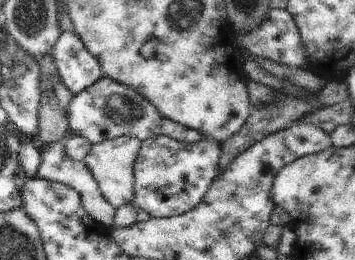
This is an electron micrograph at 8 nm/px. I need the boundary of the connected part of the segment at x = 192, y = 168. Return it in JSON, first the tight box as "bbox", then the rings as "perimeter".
{"bbox":[133,135,220,217],"perimeter":[[[166,135],[146,139],[134,163],[133,206],[153,217],[186,214],[201,203],[213,180],[220,174],[220,144],[201,140],[194,144],[178,142]]]}

